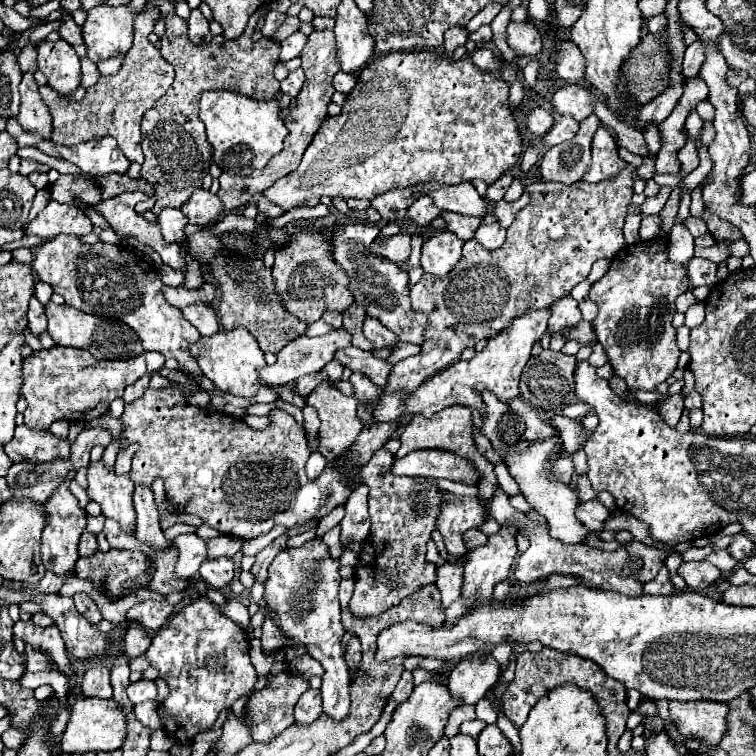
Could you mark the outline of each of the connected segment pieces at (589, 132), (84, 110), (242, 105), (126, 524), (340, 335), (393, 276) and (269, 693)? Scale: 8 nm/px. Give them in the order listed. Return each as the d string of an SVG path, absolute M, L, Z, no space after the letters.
M590 114L586 120L580 122L580 130L572 140L552 146L540 160L542 178L562 184L574 184L582 180L590 164L590 142L598 126L598 116Z
M150 2L144 12L136 18L136 36L134 46L126 52L120 70L114 76L102 76L96 86L88 88L88 94L82 102L70 102L58 98L58 94L50 86L40 86L40 96L44 104L50 108L54 122L54 144L74 146L88 138L114 136L118 140L120 150L128 160L142 164L144 154L140 148L140 120L146 110L150 110L160 96L166 94L170 84L174 82L174 68L162 58L160 50L150 44L148 34L154 30L156 20L160 18L160 8Z
M210 90L204 92L200 98L200 120L206 124L208 142L214 146L212 160L218 164L226 174L250 174L256 168L264 168L268 160L282 150L282 142L288 134L288 128L278 118L278 102L258 102L248 96L230 90Z
M104 462L88 466L88 494L102 506L102 514L120 524L122 530L134 532L136 510L134 510L134 484L128 476L116 476L114 470L106 470Z
M338 328L326 336L316 336L316 338L308 338L308 336L298 336L294 340L290 340L280 352L278 352L278 360L272 366L266 366L260 370L260 378L264 380L264 384L268 386L276 386L276 384L288 384L292 380L298 380L304 374L312 374L318 372L324 364L328 364L332 360L332 354L338 348L344 348L352 344L352 334L344 328Z
M354 222L354 224L322 226L318 230L324 232L324 238L330 244L332 260L346 272L346 276L350 280L348 290L350 290L354 302L364 306L364 310L370 318L380 320L386 328L396 332L402 342L422 344L424 342L424 336L422 336L424 324L414 322L414 312L410 308L410 294L408 294L408 274L404 274L388 258L368 252L368 244L374 242L374 238L380 234L380 228L376 224L368 224L368 222Z
M278 672L278 674L268 674L268 684L262 690L256 690L250 696L248 702L248 726L252 728L252 740L254 742L268 742L272 738L276 738L280 732L284 732L288 726L294 724L294 706L300 698L302 692L306 692L310 688L308 680L304 680L298 674L292 672Z

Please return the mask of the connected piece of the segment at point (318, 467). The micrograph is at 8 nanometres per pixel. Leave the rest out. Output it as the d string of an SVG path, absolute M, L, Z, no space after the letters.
M312 452L312 456L310 456L310 460L308 460L308 464L306 464L306 474L308 476L318 476L324 468L326 468L326 458L320 454L320 452Z

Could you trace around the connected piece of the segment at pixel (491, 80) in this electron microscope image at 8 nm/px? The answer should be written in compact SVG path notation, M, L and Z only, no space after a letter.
M392 52L392 54L386 54L386 56L380 56L380 58L374 58L360 74L358 82L356 82L356 88L348 94L344 106L342 106L342 114L336 116L336 118L328 118L324 122L324 128L320 128L318 136L312 140L312 144L306 148L304 156L302 156L302 162L300 166L290 172L288 176L276 180L268 190L262 192L262 198L270 200L272 204L280 206L284 212L286 210L292 210L300 204L304 204L308 198L322 198L322 196L338 196L338 198L366 198L366 200L374 200L376 196L380 196L382 192L388 192L392 188L406 188L406 186L412 186L412 184L420 184L420 182L444 182L444 184L460 184L460 182L466 182L466 180L484 180L486 184L492 184L496 182L504 172L508 172L516 162L518 162L518 156L522 152L522 138L518 134L518 128L516 128L516 122L510 114L510 106L508 106L508 90L510 90L510 84L502 78L496 78L494 74L486 74L486 72L480 72L474 62L470 60L470 56L464 56L462 60L450 60L446 58L444 54L440 52Z

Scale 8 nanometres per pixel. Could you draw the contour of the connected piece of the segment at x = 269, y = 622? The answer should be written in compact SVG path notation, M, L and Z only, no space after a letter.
M270 614L264 618L262 638L260 638L260 640L262 640L264 652L272 652L272 650L276 650L276 648L282 646L282 632L280 632L280 628L278 628L274 616L270 616Z

